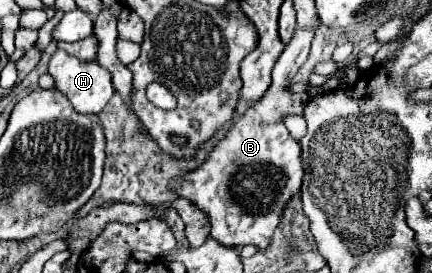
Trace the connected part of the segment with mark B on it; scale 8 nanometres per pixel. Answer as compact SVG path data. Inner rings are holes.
M295 29L291 41L273 67L271 89L263 95L255 107L249 107L227 131L227 135L217 141L209 157L199 169L175 177L169 189L187 201L191 201L201 213L207 215L211 231L209 237L225 247L255 245L265 251L269 247L275 227L281 223L285 205L301 189L303 167L301 167L301 147L289 135L287 127L281 123L283 115L303 115L305 97L287 91L287 85L305 63L311 47L313 31Z

